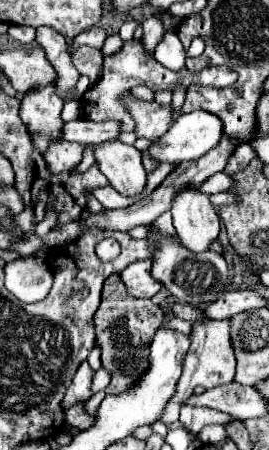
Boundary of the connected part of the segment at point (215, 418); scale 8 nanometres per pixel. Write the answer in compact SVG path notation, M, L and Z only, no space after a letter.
M185 404L181 410L181 418L179 418L187 430L191 430L193 434L199 434L199 430L207 424L225 424L231 422L231 416L211 410L211 408L203 408L203 406L189 406Z

